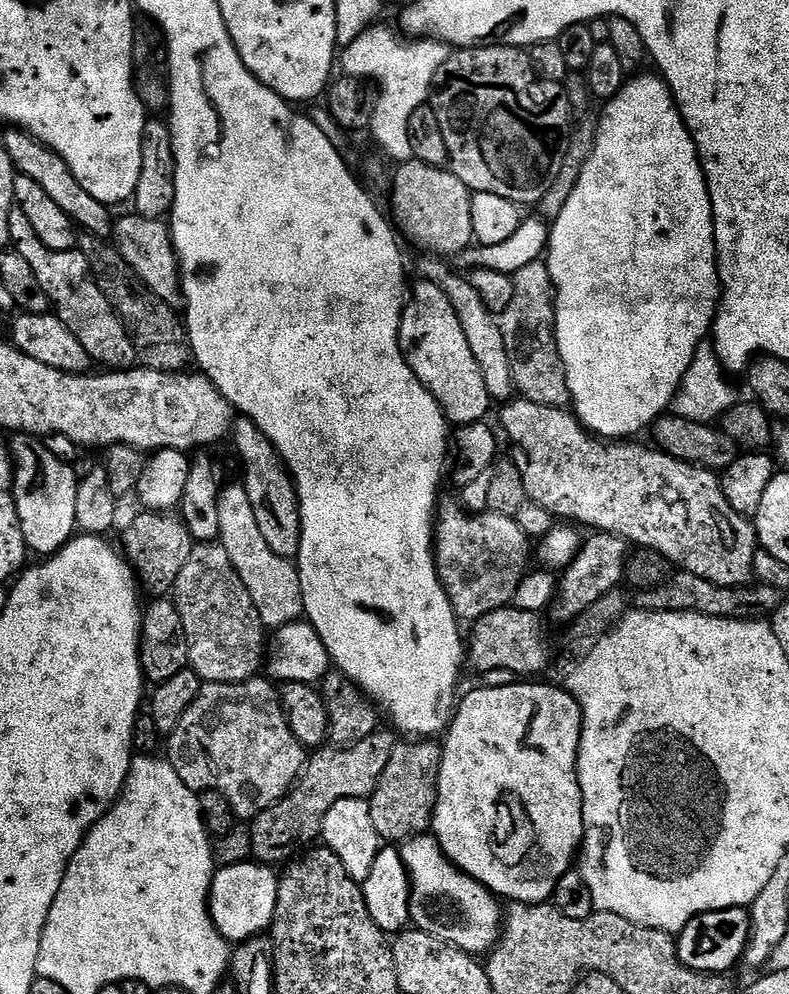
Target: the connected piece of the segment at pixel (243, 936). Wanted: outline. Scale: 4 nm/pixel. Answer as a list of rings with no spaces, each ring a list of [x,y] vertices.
[[[245,862],[228,867],[221,867],[212,877],[212,893],[208,896],[208,913],[212,915],[214,926],[224,939],[229,942],[243,942],[254,936],[267,933],[272,926],[272,920],[276,916],[276,903],[278,902],[278,890],[280,881],[277,873],[269,865],[259,862]]]

